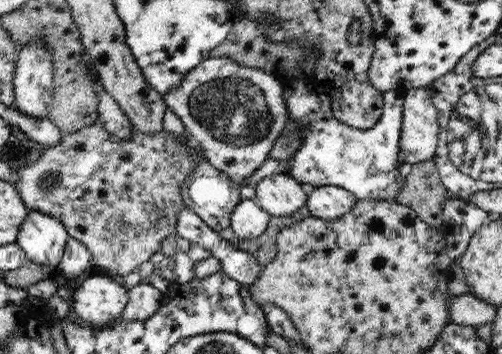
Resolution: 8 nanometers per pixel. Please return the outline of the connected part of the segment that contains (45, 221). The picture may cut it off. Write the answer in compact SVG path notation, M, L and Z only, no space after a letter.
M32 210L28 220L21 226L16 244L35 265L58 266L65 254L69 237L63 222L53 215Z

